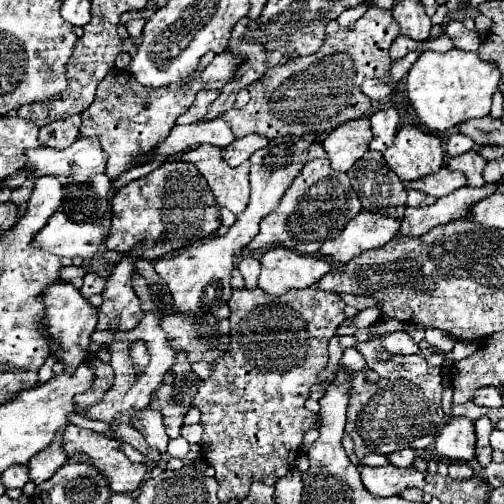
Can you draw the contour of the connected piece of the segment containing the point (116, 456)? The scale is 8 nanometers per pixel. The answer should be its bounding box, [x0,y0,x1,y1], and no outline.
[64,426,148,492]

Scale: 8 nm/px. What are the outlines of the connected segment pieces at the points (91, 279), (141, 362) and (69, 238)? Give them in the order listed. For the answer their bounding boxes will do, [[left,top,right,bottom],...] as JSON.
[[80,274,106,298],[130,342,150,372],[32,212,106,258]]

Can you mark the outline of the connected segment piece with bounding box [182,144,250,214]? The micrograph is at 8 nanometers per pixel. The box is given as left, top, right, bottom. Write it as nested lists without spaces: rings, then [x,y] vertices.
[[[210,144],[184,152],[182,160],[192,162],[200,170],[200,174],[208,180],[208,186],[220,206],[228,208],[234,214],[240,214],[248,206],[250,162],[230,168],[230,166],[226,166],[226,162],[222,158],[220,148],[210,146]]]

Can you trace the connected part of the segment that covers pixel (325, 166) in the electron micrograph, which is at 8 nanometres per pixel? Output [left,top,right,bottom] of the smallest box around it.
[246,158,362,254]

